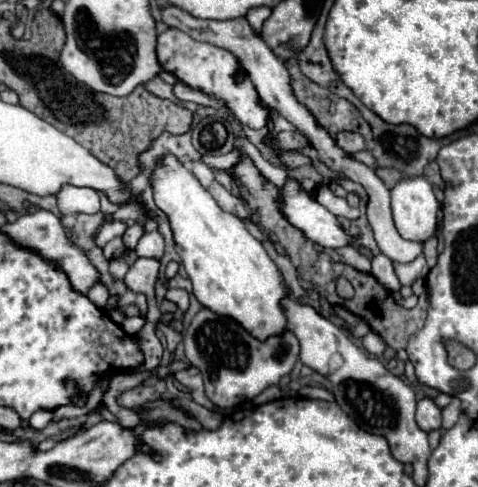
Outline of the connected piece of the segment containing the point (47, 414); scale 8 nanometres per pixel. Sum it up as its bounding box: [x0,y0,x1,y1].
[30,409,52,429]

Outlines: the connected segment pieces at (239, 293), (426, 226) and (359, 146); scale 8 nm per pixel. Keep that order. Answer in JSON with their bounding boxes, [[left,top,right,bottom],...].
[[150,155,288,341],[392,177,438,241],[336,131,364,153]]

